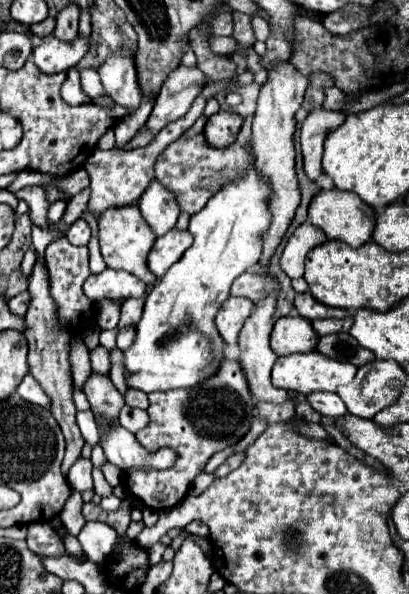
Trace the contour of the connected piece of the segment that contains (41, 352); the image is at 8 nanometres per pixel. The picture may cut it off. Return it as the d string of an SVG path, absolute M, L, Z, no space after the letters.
M39 260L29 276L29 292L31 292L31 304L25 314L27 316L25 338L29 342L29 372L41 384L41 388L47 392L47 396L51 396L51 412L53 412L55 420L59 422L59 426L65 434L65 440L67 440L67 450L65 450L65 460L63 460L63 474L67 474L71 464L81 456L81 448L83 448L85 440L83 440L79 426L75 422L75 404L73 404L73 394L71 394L71 384L73 384L71 366L69 366L71 334L55 318L57 306L55 306L55 300L51 298L49 286L47 286L47 270L39 264Z

